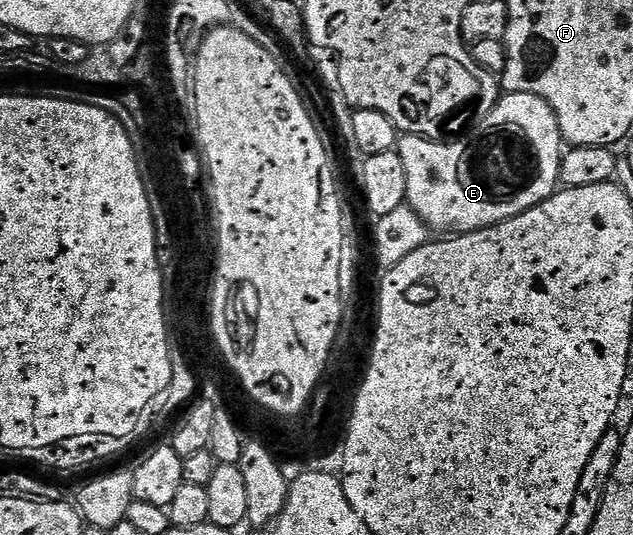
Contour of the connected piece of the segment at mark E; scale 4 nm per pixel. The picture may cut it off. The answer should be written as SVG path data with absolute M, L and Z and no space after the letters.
M507 93L500 98L499 104L487 112L487 121L485 126L480 130L477 137L470 141L462 143L438 143L432 139L422 139L419 135L403 135L398 140L397 150L401 161L405 165L405 179L407 181L407 203L416 213L422 217L428 225L428 228L435 227L439 233L454 233L455 235L468 235L471 231L480 231L486 227L492 227L498 223L504 223L507 219L517 217L529 209L533 209L539 203L543 203L549 196L554 195L560 186L559 170L563 164L565 154L565 140L561 129L557 113L551 108L550 104L545 102L541 97L533 93Z

